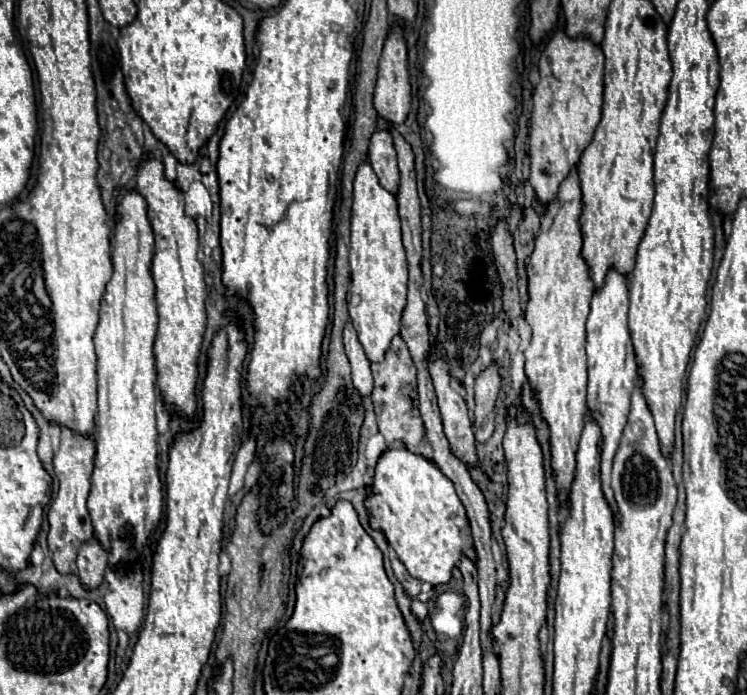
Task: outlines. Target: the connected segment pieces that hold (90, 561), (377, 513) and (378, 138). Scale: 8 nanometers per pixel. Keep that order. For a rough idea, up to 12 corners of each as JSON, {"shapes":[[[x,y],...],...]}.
{"shapes":[[[96,538],[78,554],[78,578],[84,590],[104,582],[108,554]],[[386,450],[366,508],[412,578],[476,564],[466,510],[432,460]],[[390,132],[372,134],[368,158],[380,186],[400,184]]]}

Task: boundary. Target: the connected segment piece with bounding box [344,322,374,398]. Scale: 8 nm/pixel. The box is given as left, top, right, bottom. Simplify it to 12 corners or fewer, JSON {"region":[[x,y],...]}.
{"region":[[350,322],[344,326],[352,384],[366,398],[374,388],[370,362]]}

